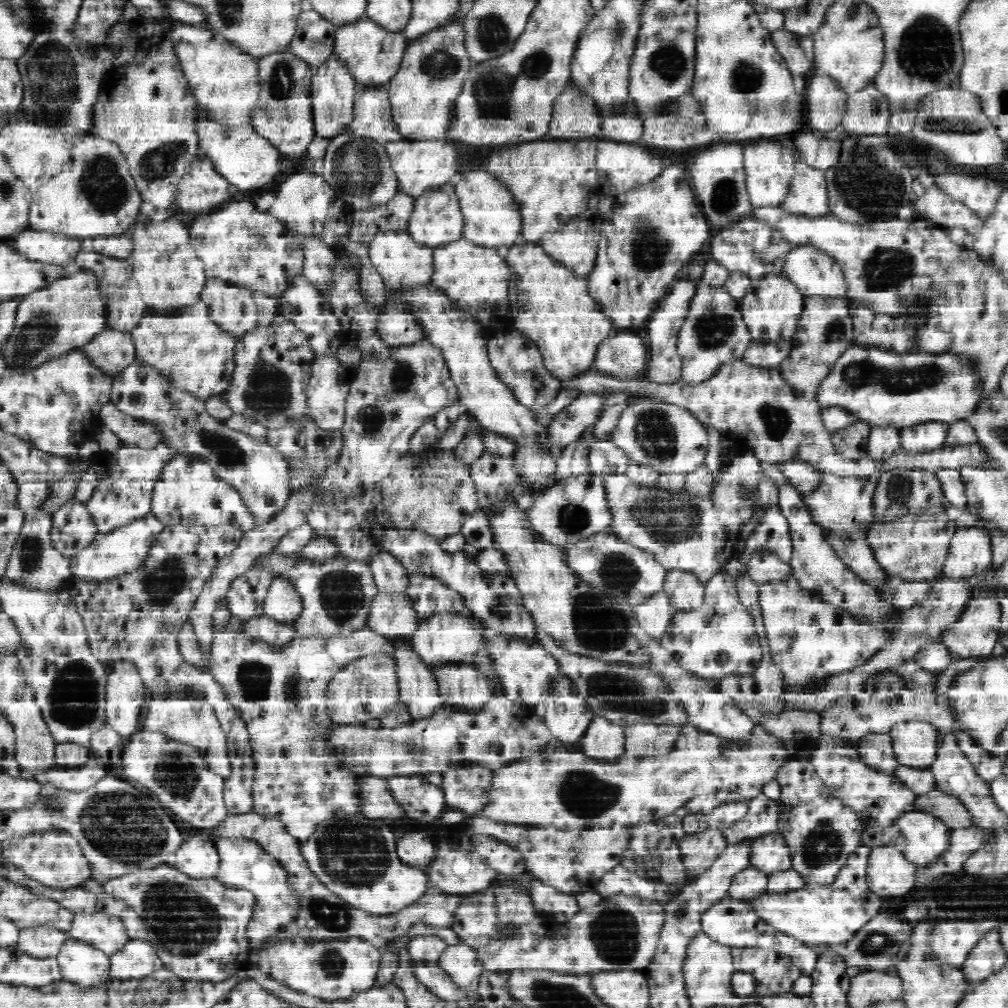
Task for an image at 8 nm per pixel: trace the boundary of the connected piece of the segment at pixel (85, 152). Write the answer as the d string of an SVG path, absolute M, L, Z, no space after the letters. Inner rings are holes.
M90 132L70 137L72 146L68 148L68 158L60 166L56 174L40 184L36 190L36 200L32 202L30 212L30 228L34 230L60 230L62 234L72 234L84 238L88 242L93 237L124 234L132 226L136 212L142 201L137 184L128 170L128 163L116 142Z

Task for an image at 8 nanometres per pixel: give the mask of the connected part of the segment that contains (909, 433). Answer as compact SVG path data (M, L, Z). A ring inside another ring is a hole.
M932 421L901 429L902 449L908 453L918 453L944 447L949 426L949 422Z

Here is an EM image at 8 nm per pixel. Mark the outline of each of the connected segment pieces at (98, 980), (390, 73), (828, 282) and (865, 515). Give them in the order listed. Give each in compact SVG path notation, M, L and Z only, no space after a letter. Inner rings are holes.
M69 938L56 957L63 971L63 980L82 989L104 989L112 980L109 955L88 942Z
M362 16L349 25L339 27L335 37L334 51L338 51L340 58L351 67L351 73L355 75L357 82L379 87L386 87L400 70L410 42L404 30L388 30L386 26L382 26L368 16Z
M794 246L783 272L806 297L847 298L847 282L841 265L813 246Z
M818 472L816 486L802 494L812 520L824 531L824 536L832 541L856 542L867 538L874 519L872 494L877 484L867 477L852 477L834 472Z

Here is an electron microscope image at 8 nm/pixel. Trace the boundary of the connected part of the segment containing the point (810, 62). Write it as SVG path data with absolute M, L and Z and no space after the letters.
M782 26L772 30L771 35L793 75L804 76L815 66L814 33L799 34Z

